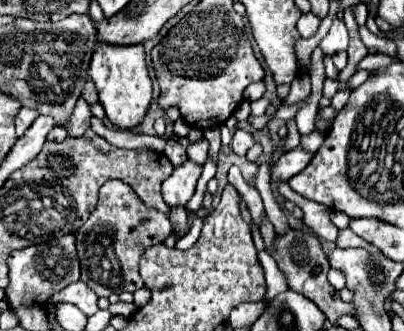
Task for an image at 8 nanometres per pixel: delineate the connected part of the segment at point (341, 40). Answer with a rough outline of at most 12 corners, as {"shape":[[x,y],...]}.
{"shape":[[335,16],[319,46],[325,54],[347,50],[347,26]]}

